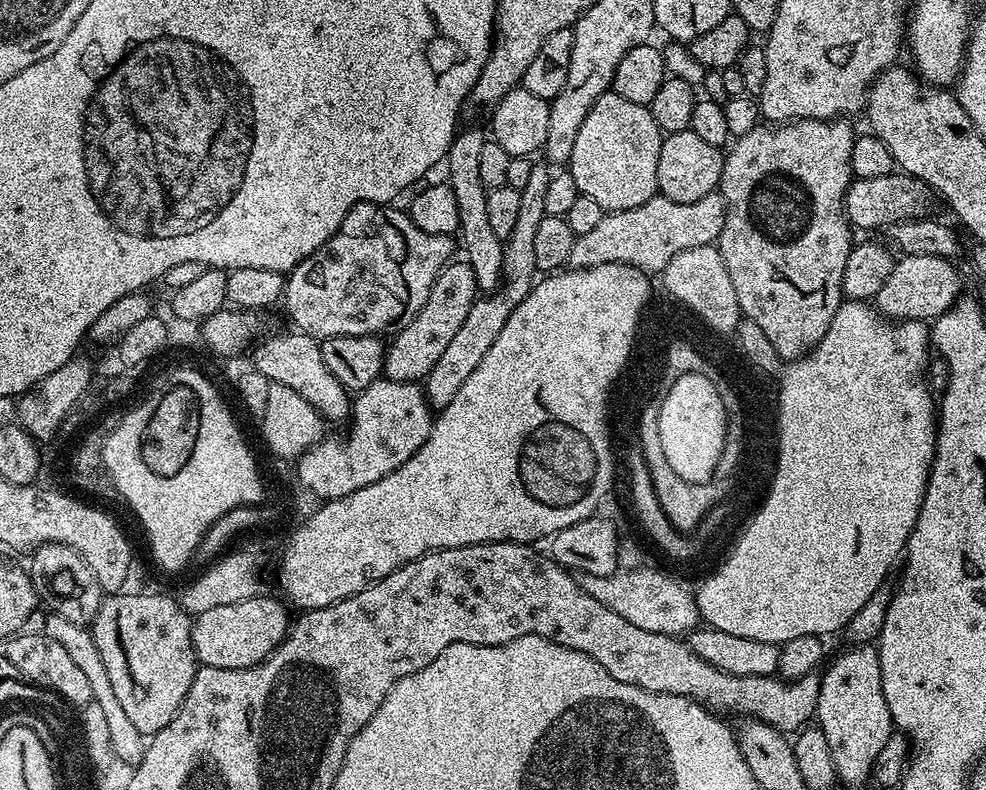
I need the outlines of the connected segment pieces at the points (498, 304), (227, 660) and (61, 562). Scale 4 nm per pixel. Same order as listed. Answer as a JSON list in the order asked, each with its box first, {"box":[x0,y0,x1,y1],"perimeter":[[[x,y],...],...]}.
[{"box":[422,163,552,410],"perimeter":[[[533,163],[530,182],[519,188],[522,202],[518,205],[518,218],[514,221],[514,230],[510,230],[507,240],[504,241],[500,284],[491,292],[476,299],[470,314],[466,314],[465,320],[462,321],[461,328],[456,331],[454,338],[450,338],[446,351],[438,358],[438,362],[434,362],[434,370],[430,370],[428,377],[422,381],[424,395],[427,396],[433,409],[439,410],[450,406],[454,394],[462,390],[462,382],[466,382],[466,378],[474,374],[486,350],[494,346],[494,338],[498,338],[502,326],[506,326],[506,318],[510,318],[518,302],[527,298],[532,285],[536,283],[538,269],[534,262],[534,241],[538,225],[546,216],[546,186],[551,177],[552,172],[547,163]]]},{"box":[192,594,290,670],"perimeter":[[[261,594],[242,602],[230,602],[230,606],[214,606],[214,610],[206,610],[192,621],[192,645],[197,661],[206,668],[221,668],[222,670],[253,668],[255,664],[268,659],[269,654],[287,636],[290,627],[290,616],[288,620],[287,611],[289,612],[289,609],[283,599],[275,600],[267,594]]]},{"box":[26,544,106,625],"perimeter":[[[42,544],[31,553],[31,556],[32,561],[26,564],[26,571],[32,580],[37,597],[42,601],[43,606],[45,604],[49,608],[47,611],[51,615],[66,618],[66,622],[91,625],[92,619],[98,614],[101,602],[106,598],[106,593],[98,582],[94,570],[84,561],[84,555],[65,544]]]}]

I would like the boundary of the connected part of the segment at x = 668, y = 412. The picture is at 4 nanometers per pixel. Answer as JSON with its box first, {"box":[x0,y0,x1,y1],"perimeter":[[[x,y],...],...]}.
{"box":[658,372,728,484],"perimeter":[[[694,372],[686,373],[670,386],[662,402],[658,431],[662,450],[666,450],[666,462],[670,462],[670,470],[678,474],[678,478],[704,484],[715,477],[718,458],[722,458],[728,437],[728,422],[723,400],[710,378]]]}

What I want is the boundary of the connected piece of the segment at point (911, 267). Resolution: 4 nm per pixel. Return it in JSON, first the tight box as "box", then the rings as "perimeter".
{"box":[874,254,961,322],"perimeter":[[[930,254],[901,255],[893,263],[890,278],[882,282],[882,290],[874,297],[874,307],[881,316],[893,321],[922,320],[934,322],[961,299],[960,272],[951,259]]]}

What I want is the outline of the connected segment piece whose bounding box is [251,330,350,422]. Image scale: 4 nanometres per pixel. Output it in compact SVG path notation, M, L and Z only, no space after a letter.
M291 331L280 332L273 340L262 341L263 339L261 339L251 349L251 352L253 351L251 367L257 372L266 374L266 378L273 384L290 386L290 390L302 394L302 398L306 398L306 402L310 402L310 406L314 406L320 411L325 421L347 421L350 416L349 389L344 388L342 382L338 382L338 378L334 378L334 374L330 374L330 370L326 370L326 362L322 362L320 341L315 336L308 336L305 332Z

